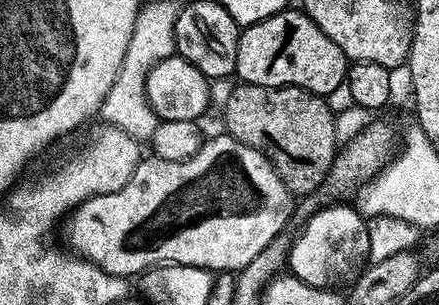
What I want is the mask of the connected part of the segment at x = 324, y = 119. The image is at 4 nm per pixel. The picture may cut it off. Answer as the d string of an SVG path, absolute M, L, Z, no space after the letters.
M244 82L236 86L225 100L224 131L262 152L294 197L312 197L312 186L297 184L297 175L306 172L309 176L324 177L327 166L337 156L336 115L334 109L329 109L330 101L302 88L272 88Z

